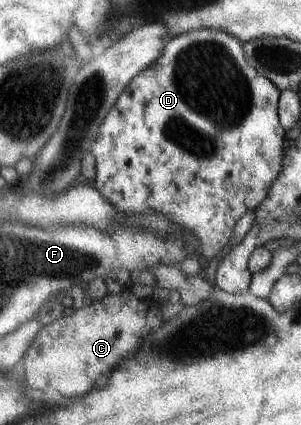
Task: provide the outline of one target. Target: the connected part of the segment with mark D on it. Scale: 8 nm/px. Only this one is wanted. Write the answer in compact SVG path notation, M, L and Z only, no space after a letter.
M206 28L192 30L173 38L166 38L165 43L160 57L132 78L132 81L118 96L114 107L108 111L99 125L97 137L91 145L91 153L94 155L96 165L96 178L91 184L119 212L132 216L155 212L168 218L172 224L191 232L201 242L200 253L210 261L231 241L234 226L238 223L241 215L259 206L268 190L271 190L274 178L277 178L280 173L284 157L282 143L285 135L285 129L280 123L277 112L281 90L268 78L260 75L256 68L247 62L243 43L223 31Z

